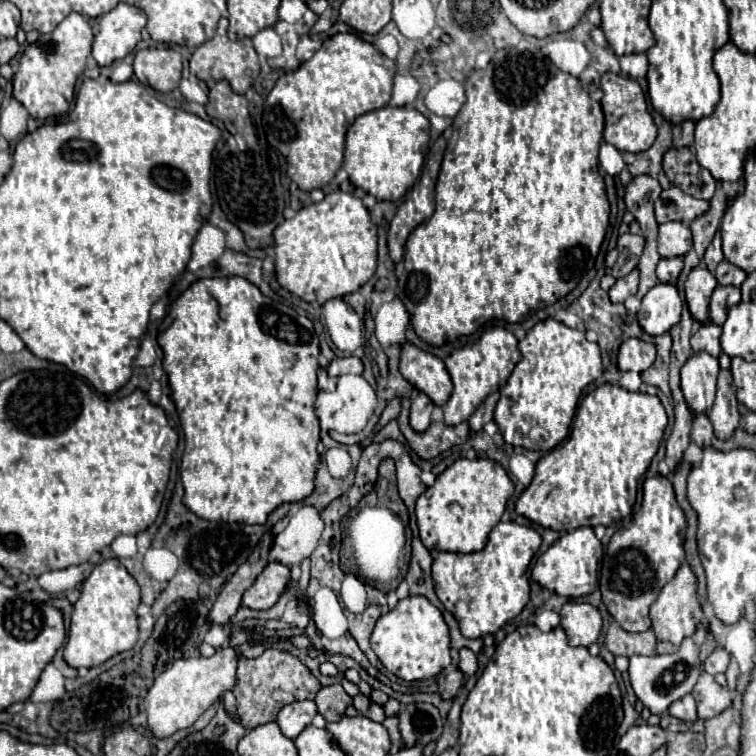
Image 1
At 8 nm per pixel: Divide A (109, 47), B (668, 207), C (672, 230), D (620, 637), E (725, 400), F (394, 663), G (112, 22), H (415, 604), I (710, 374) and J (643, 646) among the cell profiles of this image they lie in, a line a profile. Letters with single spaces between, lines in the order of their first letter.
A G
B
C
D J
E
F H
I

